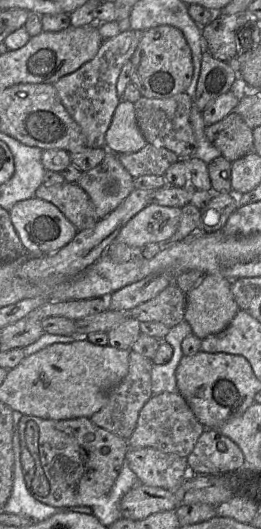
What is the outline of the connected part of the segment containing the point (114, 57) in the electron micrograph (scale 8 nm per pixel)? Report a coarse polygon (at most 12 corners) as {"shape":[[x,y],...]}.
{"shape":[[143,35],[105,40],[54,83],[88,148],[105,148],[122,67]]}

